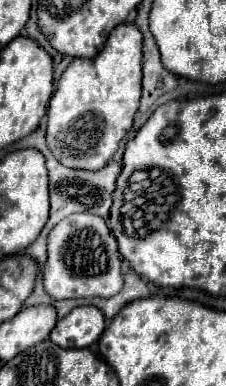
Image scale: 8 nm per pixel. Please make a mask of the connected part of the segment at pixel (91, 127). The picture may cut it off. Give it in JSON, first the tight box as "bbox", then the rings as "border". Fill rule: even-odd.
{"bbox":[47,24,143,170],"border":[[[119,24],[111,30],[105,48],[95,58],[75,58],[57,82],[47,112],[47,146],[53,156],[69,168],[99,170],[107,166],[119,148],[119,142],[133,128],[133,116],[139,108],[143,82],[143,34],[135,24]]]}

